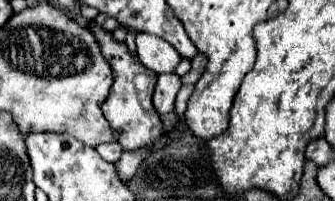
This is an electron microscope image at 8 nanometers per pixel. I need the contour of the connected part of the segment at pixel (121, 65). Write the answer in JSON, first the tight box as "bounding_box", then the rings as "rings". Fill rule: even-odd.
{"bounding_box":[88,21,162,151],"rings":[[[88,21],[88,29],[96,37],[96,43],[100,45],[102,57],[110,63],[110,69],[114,71],[114,85],[108,93],[108,97],[102,101],[102,111],[110,127],[118,133],[118,143],[124,151],[136,151],[140,147],[148,147],[156,143],[162,137],[162,121],[160,115],[152,107],[152,91],[156,85],[158,75],[148,71],[138,59],[128,51],[126,43],[120,43],[112,37],[110,31],[96,25],[96,21]]]}

